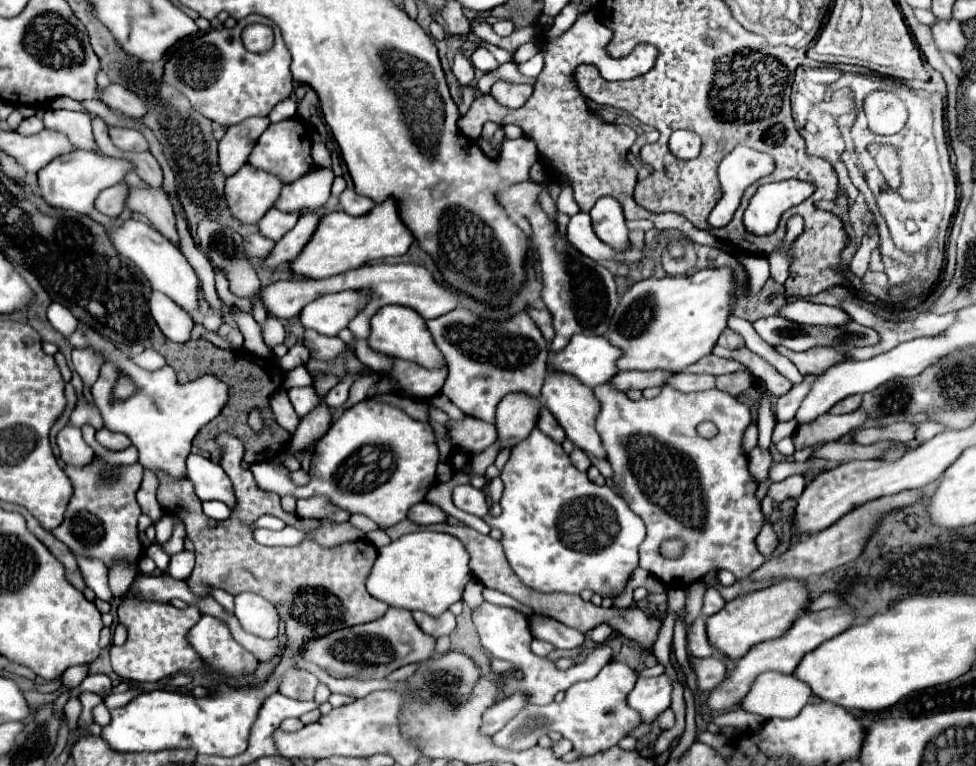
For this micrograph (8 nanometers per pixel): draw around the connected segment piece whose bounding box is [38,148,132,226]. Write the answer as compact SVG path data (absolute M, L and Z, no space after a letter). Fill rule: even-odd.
M76 148L76 150L68 152L68 154L62 154L62 156L54 158L48 166L44 166L38 172L38 186L40 186L42 198L52 208L76 210L79 214L86 214L95 221L100 222L100 224L108 226L112 222L112 218L104 216L104 214L101 215L94 210L92 202L94 202L98 192L118 184L124 179L126 172L132 170L130 162L110 158L110 156L98 156L98 154L92 154L88 150L80 150L80 148ZM62 156L66 156L66 158L62 158Z

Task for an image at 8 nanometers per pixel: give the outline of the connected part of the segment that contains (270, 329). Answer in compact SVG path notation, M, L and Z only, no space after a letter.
M268 318L268 322L264 322L262 326L262 336L264 336L264 342L274 348L278 344L284 342L284 326L278 318Z

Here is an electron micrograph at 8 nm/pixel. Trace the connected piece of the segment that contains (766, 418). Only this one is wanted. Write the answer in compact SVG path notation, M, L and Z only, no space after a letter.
M764 392L762 398L760 398L760 406L758 406L758 446L762 450L768 450L770 448L770 436L772 436L772 428L776 424L774 420L774 408L772 408L772 400L770 396Z

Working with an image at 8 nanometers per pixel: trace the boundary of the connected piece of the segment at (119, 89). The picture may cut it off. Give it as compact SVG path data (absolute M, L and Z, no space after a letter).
M108 84L106 88L98 86L96 92L96 98L100 102L110 106L112 110L126 114L128 118L142 118L146 114L142 100L138 100L138 96L134 96L130 90L124 90L124 86L120 84Z

